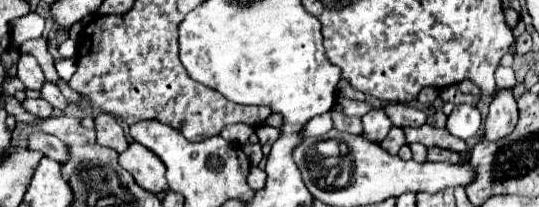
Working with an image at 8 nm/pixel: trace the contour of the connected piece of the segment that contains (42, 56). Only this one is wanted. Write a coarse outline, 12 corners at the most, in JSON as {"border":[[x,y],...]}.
{"border":[[44,37],[22,43],[20,53],[34,55],[46,79],[58,81]]}

